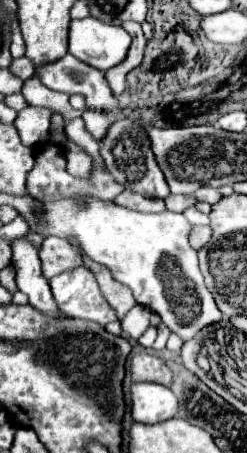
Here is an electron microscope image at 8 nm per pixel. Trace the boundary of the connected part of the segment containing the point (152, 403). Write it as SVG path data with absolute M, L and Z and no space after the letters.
M132 384L132 416L140 424L158 424L170 420L178 412L178 398L162 384Z

